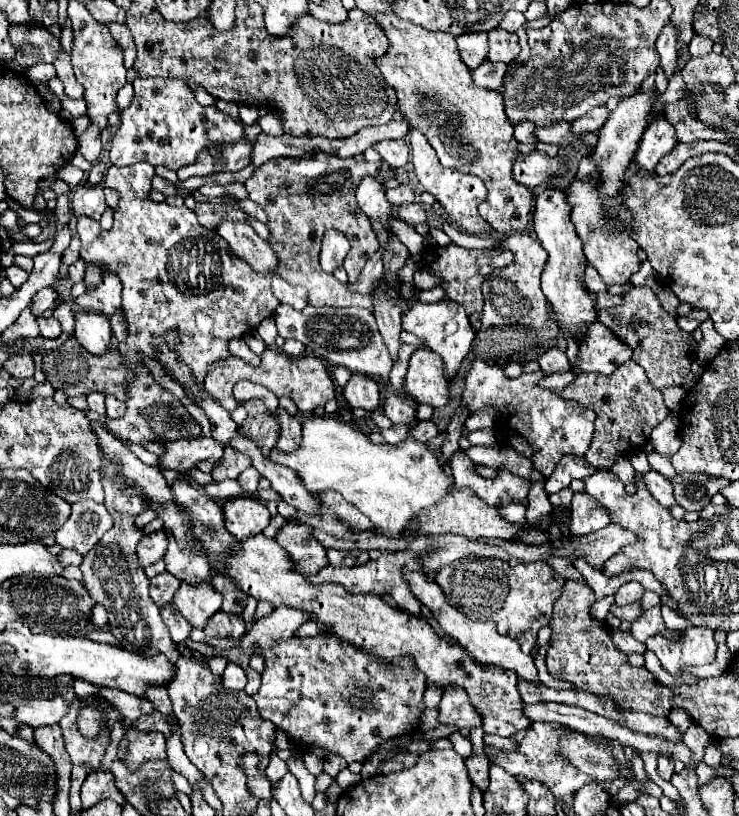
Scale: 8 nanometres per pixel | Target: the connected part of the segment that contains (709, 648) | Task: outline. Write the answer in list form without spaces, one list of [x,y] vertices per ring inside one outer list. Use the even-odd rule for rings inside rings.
[[[688,627],[680,643],[654,635],[646,641],[646,647],[658,655],[662,667],[674,677],[682,677],[686,667],[702,667],[716,661],[714,631],[708,627]]]

